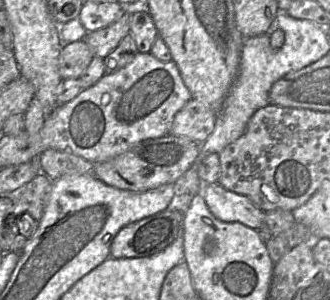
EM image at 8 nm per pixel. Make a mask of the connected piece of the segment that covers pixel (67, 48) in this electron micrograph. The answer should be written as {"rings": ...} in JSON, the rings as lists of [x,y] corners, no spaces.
{"rings":[[[84,40],[64,44],[58,68],[62,80],[80,78],[94,57],[94,53]]]}

